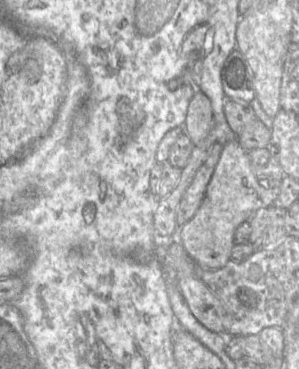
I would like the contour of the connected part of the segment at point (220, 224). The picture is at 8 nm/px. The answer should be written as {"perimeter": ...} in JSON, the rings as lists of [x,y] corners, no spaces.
{"perimeter":[[[238,139],[223,144],[222,151],[207,186],[205,197],[195,215],[177,231],[177,239],[188,255],[202,268],[216,270],[232,259],[234,234],[237,227],[249,221],[261,206],[257,192],[257,177],[248,152]]]}

